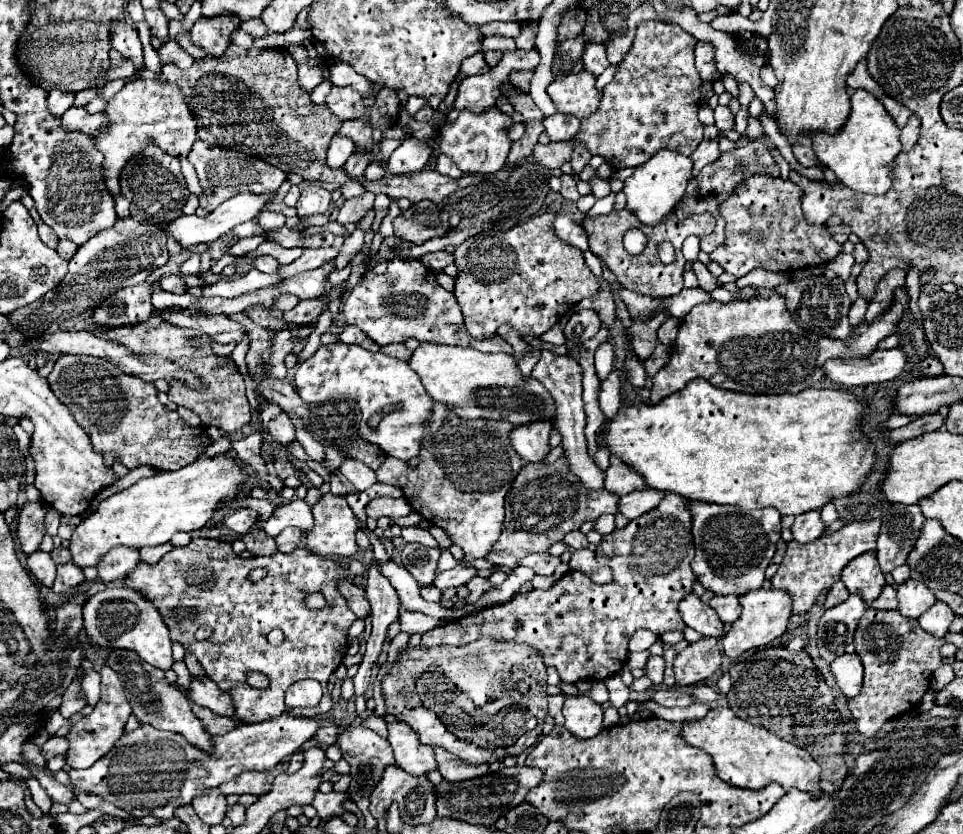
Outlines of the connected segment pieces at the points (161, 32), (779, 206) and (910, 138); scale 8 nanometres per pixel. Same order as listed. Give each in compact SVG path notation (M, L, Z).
M156 9L156 11L144 11L144 17L146 17L146 21L148 21L148 25L150 25L150 35L152 37L156 37L156 39L168 39L168 19L164 17L164 13L160 11L160 9Z
M756 173L744 179L744 183L720 203L720 215L726 219L726 239L714 253L710 253L710 259L736 277L742 277L752 269L790 275L796 269L832 261L840 253L840 243L830 237L826 227L806 223L800 209L800 197L802 189L780 177L772 179L764 173Z
M916 115L910 117L910 121L906 123L906 127L900 133L900 143L902 143L902 151L908 151L912 145L916 145L918 141L918 133L920 133L920 121Z

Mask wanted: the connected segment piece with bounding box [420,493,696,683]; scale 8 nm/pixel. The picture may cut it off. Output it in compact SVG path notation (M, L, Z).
M666 493L658 507L632 519L624 529L616 529L610 535L604 535L596 547L598 563L612 569L612 581L606 585L598 585L590 579L590 575L582 571L568 571L562 579L554 583L552 589L540 591L532 589L530 593L516 593L510 601L492 605L480 611L464 615L460 621L446 623L434 627L422 635L422 647L432 645L468 645L476 639L490 637L498 641L514 641L526 643L540 651L546 667L556 667L560 679L564 683L576 683L580 679L588 681L604 681L610 675L622 671L624 661L628 657L628 641L638 629L648 629L656 635L664 631L684 631L684 621L678 613L678 603L692 593L692 585L696 575L690 569L694 559L694 543L692 543L692 513L684 497L676 493Z

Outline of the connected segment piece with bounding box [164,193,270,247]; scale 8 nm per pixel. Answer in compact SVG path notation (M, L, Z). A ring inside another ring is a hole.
M240 193L228 201L224 201L214 213L208 217L198 215L182 215L176 221L168 223L164 229L166 237L176 239L182 247L192 247L200 243L214 243L218 237L228 233L232 227L250 221L264 201L268 201L270 195L250 195Z

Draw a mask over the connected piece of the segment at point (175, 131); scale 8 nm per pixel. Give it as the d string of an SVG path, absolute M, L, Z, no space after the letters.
M156 79L130 81L112 99L108 99L102 113L106 115L108 125L92 133L92 143L104 155L104 183L108 183L108 191L112 191L114 199L122 195L122 169L136 153L140 153L140 149L148 147L148 143L156 143L162 151L182 161L188 157L192 143L196 141L196 121L192 119L192 113L174 83L162 83Z

